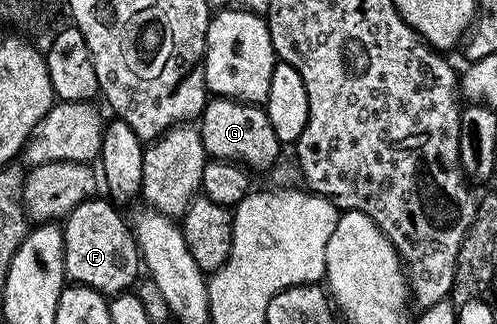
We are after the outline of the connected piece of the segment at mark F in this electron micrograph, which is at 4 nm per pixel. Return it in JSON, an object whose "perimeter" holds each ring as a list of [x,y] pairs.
{"perimeter":[[[92,197],[77,205],[62,224],[63,270],[72,284],[91,287],[104,297],[114,297],[130,292],[136,286],[141,256],[132,224],[123,220],[119,212],[122,210],[110,198],[99,198]]]}

